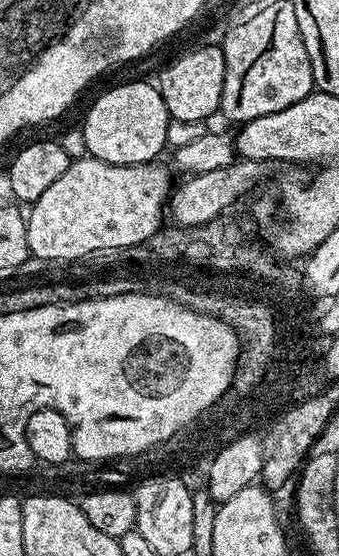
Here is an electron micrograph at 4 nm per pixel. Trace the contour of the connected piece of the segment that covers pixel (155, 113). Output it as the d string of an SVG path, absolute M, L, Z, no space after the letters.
M121 83L105 91L89 107L83 130L87 152L92 158L115 165L152 163L161 150L166 150L169 110L160 90L149 83Z

